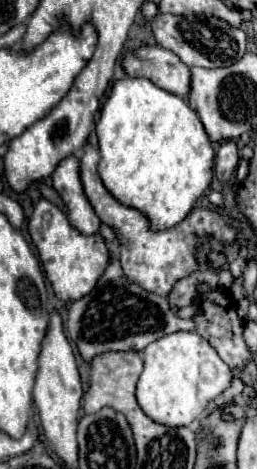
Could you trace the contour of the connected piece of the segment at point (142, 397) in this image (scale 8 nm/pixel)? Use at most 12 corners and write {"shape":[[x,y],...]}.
{"shape":[[198,333],[144,349],[136,399],[156,423],[200,419],[234,371]]}

